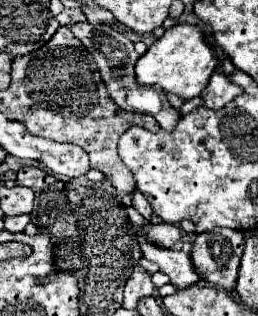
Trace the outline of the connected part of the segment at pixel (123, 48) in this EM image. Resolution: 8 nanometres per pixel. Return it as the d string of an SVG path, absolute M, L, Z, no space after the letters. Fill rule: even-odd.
M90 22L72 24L72 26L68 26L68 30L94 56L94 60L98 64L98 70L100 70L100 76L102 76L102 80L104 80L104 84L108 88L108 94L112 96L112 100L120 108L130 110L130 112L144 112L144 114L152 114L152 116L158 116L160 114L160 126L164 130L172 130L176 126L176 122L180 120L180 112L176 112L168 104L164 92L162 92L162 96L156 90L150 92L150 94L138 94L138 92L142 92L140 86L134 80L134 64L138 60L138 52L134 50L134 44L124 34L120 34L118 30L114 30L110 24L90 24ZM132 92L136 92L136 94L132 94Z

